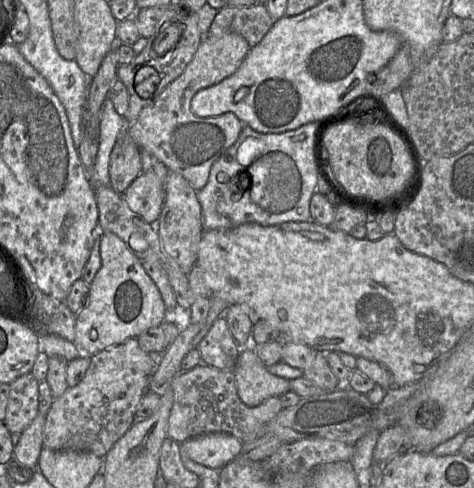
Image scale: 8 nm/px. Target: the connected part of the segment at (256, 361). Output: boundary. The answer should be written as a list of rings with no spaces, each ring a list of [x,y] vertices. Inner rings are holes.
[[[243,347],[234,367],[236,390],[248,406],[260,405],[273,396],[282,396],[290,390],[289,380],[271,374],[257,356],[253,347]]]

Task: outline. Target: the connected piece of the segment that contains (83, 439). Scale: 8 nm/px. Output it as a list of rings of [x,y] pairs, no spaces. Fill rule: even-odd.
[[[130,338],[91,356],[84,378],[53,400],[44,424],[43,446],[86,451],[104,458],[136,421],[138,404],[150,388],[150,377],[162,354],[145,352],[137,338]]]

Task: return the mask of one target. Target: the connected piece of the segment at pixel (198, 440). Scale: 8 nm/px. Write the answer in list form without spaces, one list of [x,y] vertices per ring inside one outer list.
[[[209,433],[188,439],[183,446],[193,461],[220,470],[240,455],[243,442],[230,434]]]

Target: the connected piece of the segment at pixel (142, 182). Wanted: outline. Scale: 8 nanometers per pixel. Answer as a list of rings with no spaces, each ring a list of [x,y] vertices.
[[[141,172],[121,194],[129,209],[148,224],[155,224],[164,203],[164,189],[152,173]]]

